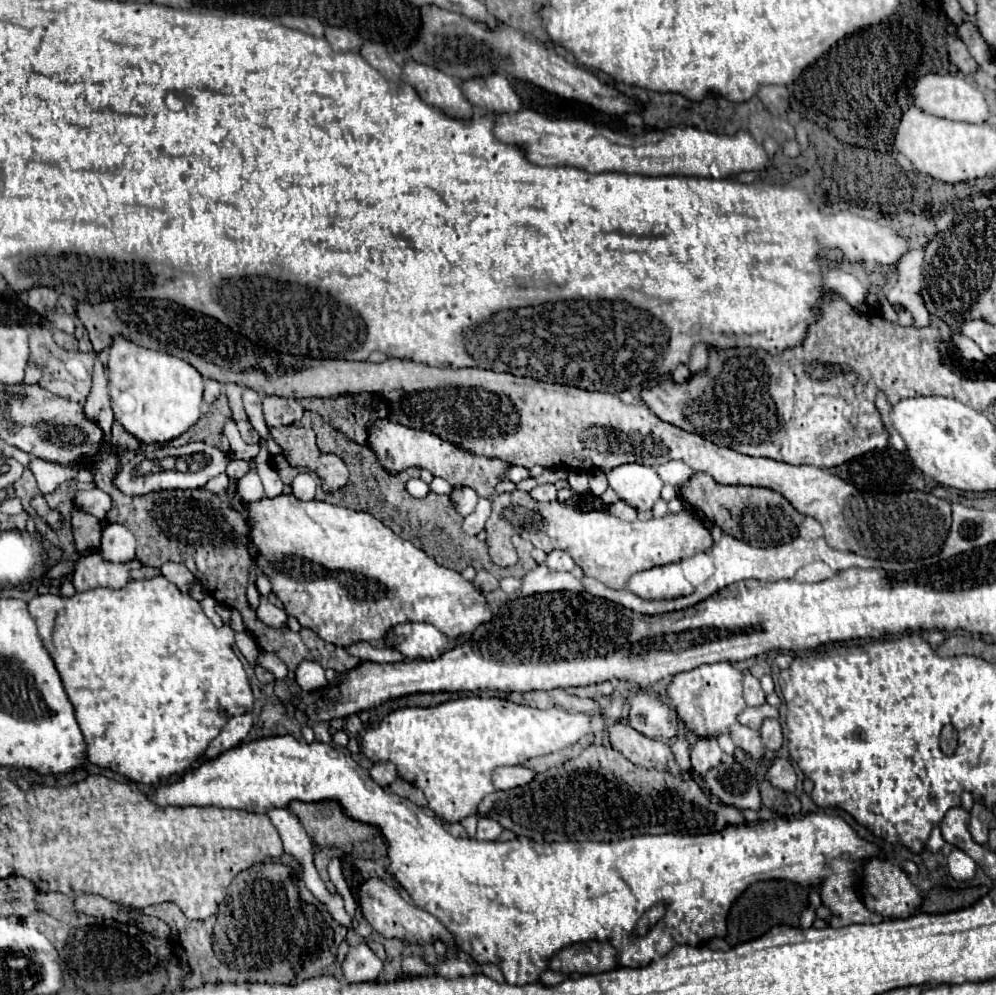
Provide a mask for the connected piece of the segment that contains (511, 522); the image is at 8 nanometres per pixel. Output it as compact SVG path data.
M511 491L493 497L493 513L485 525L489 557L499 567L509 567L517 563L515 547L511 545L511 535L521 535L531 541L537 549L545 553L553 549L567 551L573 561L583 569L585 577L593 577L605 583L609 589L625 589L629 579L645 569L669 565L705 553L713 547L711 531L703 517L699 517L691 507L683 507L679 513L667 513L665 517L651 517L647 521L621 521L609 511L593 509L579 511L559 501L539 503L529 499L523 491Z

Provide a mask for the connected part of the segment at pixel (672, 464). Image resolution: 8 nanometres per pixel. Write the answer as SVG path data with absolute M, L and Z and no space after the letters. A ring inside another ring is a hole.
M669 461L657 467L657 473L665 483L675 485L675 487L687 487L689 479L693 477L693 469L683 461Z

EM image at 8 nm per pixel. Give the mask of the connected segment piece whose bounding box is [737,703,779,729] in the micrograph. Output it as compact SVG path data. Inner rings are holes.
M769 703L761 705L761 707L747 707L743 713L737 715L737 721L749 729L759 729L765 717L779 717L779 711L775 707L771 707Z

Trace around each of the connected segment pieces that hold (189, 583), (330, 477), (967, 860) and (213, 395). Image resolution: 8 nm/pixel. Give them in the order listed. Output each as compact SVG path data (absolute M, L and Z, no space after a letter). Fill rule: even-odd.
M165 563L161 573L167 581L171 581L181 593L189 593L195 585L195 575L183 563Z
M285 425L285 427L273 429L271 435L275 437L275 443L285 451L289 465L303 467L317 473L327 493L337 493L341 487L345 487L349 479L347 465L339 461L337 455L321 453L315 445L313 431Z
M953 849L947 857L947 867L949 867L949 873L957 879L957 881L967 881L967 879L973 879L975 877L975 861L961 849Z
M211 379L205 381L205 403L207 403L207 405L211 405L221 393L223 393L223 385L221 385L221 383L211 381Z

